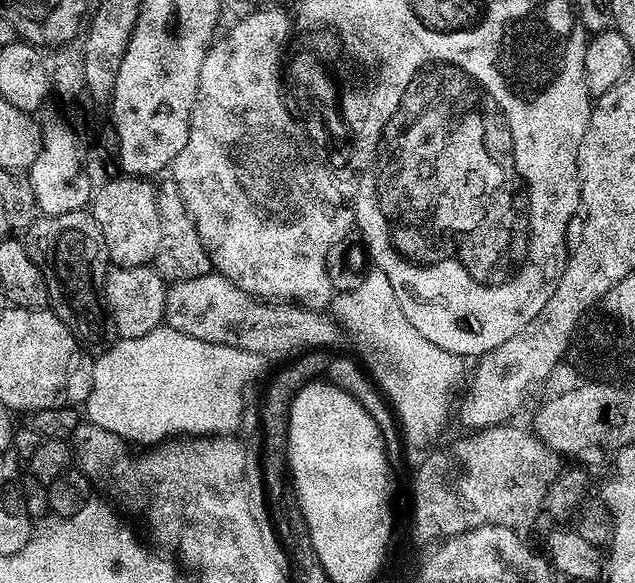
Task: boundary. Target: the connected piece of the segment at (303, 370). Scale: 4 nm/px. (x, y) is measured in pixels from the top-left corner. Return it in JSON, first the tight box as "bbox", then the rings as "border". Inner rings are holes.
{"bbox":[261,349,333,500],"border":[[[324,349],[307,350],[300,353],[296,362],[276,374],[268,384],[265,398],[261,406],[261,428],[263,430],[263,458],[261,468],[263,480],[271,497],[277,500],[284,497],[283,490],[287,487],[287,442],[288,442],[288,412],[291,409],[292,398],[312,380],[326,375],[333,360],[332,353]]]}

